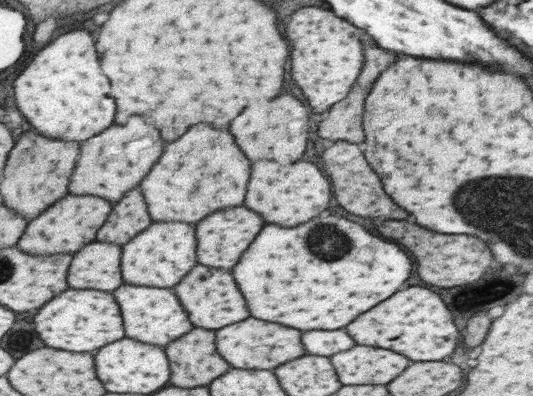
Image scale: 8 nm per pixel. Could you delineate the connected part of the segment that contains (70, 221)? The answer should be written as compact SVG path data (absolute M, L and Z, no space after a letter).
M69 195L61 205L53 205L45 217L39 217L37 221L31 221L19 239L17 247L25 249L25 253L31 255L55 255L55 253L77 253L85 248L87 243L96 241L97 232L104 227L108 215L111 213L112 204L106 199L93 197L75 197Z

